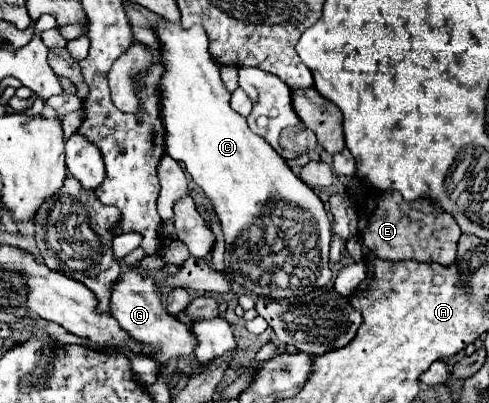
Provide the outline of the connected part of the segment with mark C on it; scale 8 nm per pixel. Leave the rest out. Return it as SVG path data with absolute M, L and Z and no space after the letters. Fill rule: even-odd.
M165 21L157 25L157 33L163 43L161 61L167 67L165 81L161 81L165 89L161 117L165 119L167 153L185 165L185 171L205 191L221 221L227 277L243 289L269 299L295 299L325 287L331 281L329 243L333 231L323 201L287 167L285 159L279 157L261 135L249 129L247 119L229 107L231 93L219 77L219 65L209 57L205 31L201 31L199 25L183 29L179 23Z

